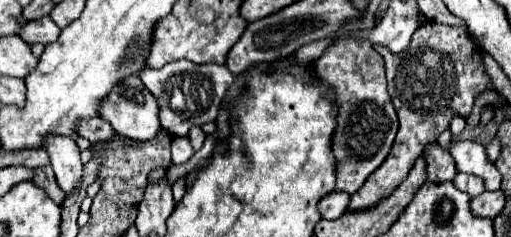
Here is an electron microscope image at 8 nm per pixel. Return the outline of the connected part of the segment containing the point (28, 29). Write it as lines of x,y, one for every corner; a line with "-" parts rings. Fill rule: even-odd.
50,17
28,21
18,31
18,37
22,37
28,45
34,45
34,43
48,45
48,43
54,43
58,39
58,35
60,35
60,27

